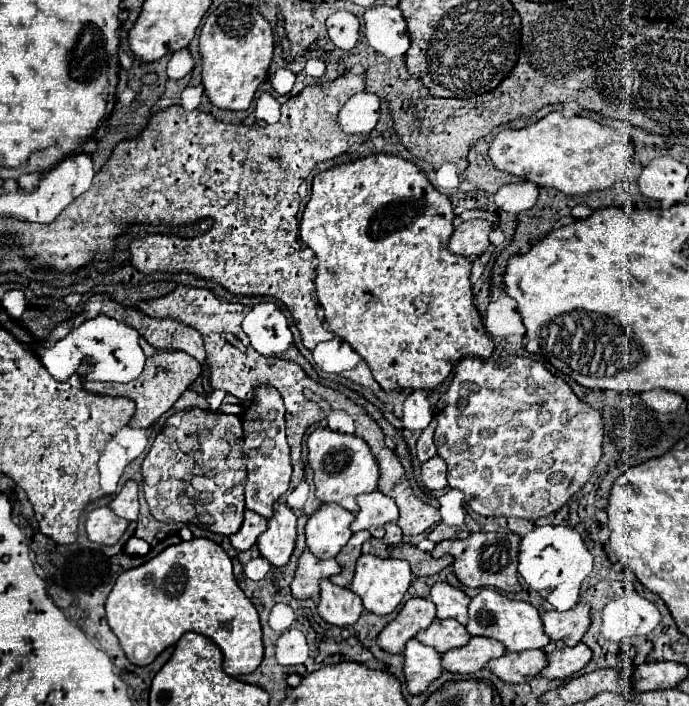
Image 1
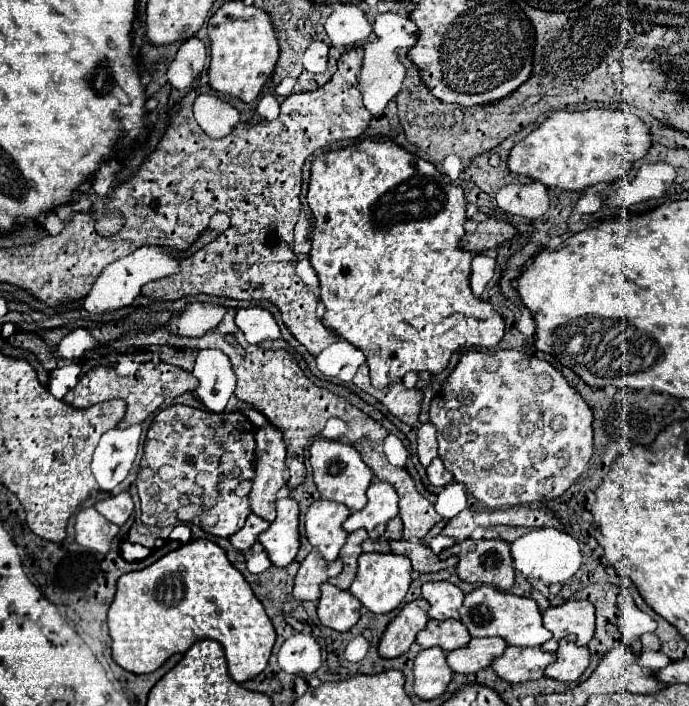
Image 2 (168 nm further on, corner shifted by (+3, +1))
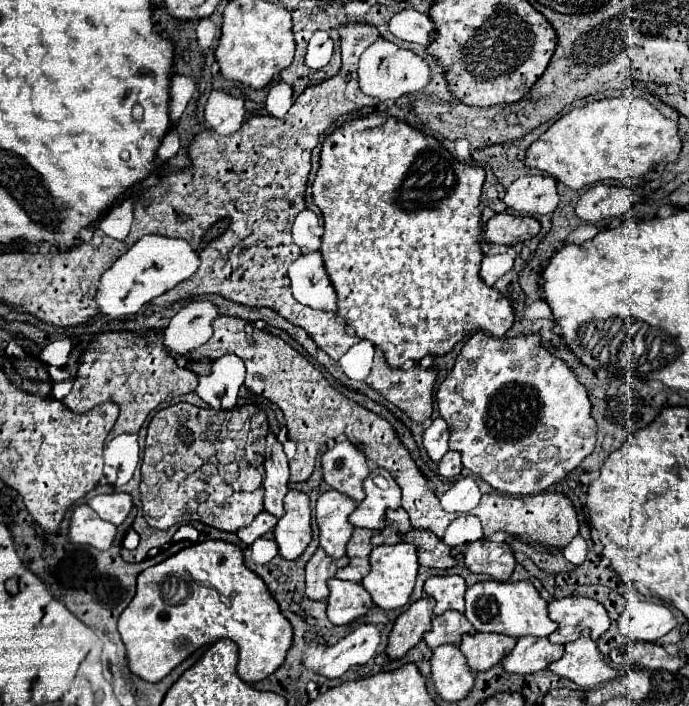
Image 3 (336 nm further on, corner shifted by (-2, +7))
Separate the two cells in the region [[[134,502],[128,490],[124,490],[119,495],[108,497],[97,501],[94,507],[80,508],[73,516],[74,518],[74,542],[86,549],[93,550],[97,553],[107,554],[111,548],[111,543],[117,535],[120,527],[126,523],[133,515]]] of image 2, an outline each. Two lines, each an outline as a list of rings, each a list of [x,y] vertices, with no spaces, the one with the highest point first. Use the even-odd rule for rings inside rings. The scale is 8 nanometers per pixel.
[[[124,490],[119,495],[108,497],[95,503],[94,508],[103,518],[108,519],[111,523],[122,527],[125,521],[133,515],[134,502],[128,490]]]
[[[80,508],[74,518],[74,542],[97,553],[107,554],[120,527],[103,518],[95,508]]]

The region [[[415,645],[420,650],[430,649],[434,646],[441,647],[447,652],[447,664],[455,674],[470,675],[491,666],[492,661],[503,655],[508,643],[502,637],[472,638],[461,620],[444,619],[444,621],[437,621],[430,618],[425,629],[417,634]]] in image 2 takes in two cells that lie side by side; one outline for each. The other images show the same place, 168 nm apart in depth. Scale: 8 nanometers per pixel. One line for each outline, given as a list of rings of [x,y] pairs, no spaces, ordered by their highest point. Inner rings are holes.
[[[429,619],[425,629],[417,634],[415,645],[422,649],[441,647],[447,653],[454,649],[467,647],[472,639],[469,630],[463,626],[461,620],[444,619],[437,621]]]
[[[502,637],[472,638],[467,644],[467,647],[454,649],[446,654],[447,664],[455,674],[461,673],[463,675],[470,675],[477,673],[477,671],[491,666],[492,661],[503,655],[507,646],[508,643],[506,643]]]

